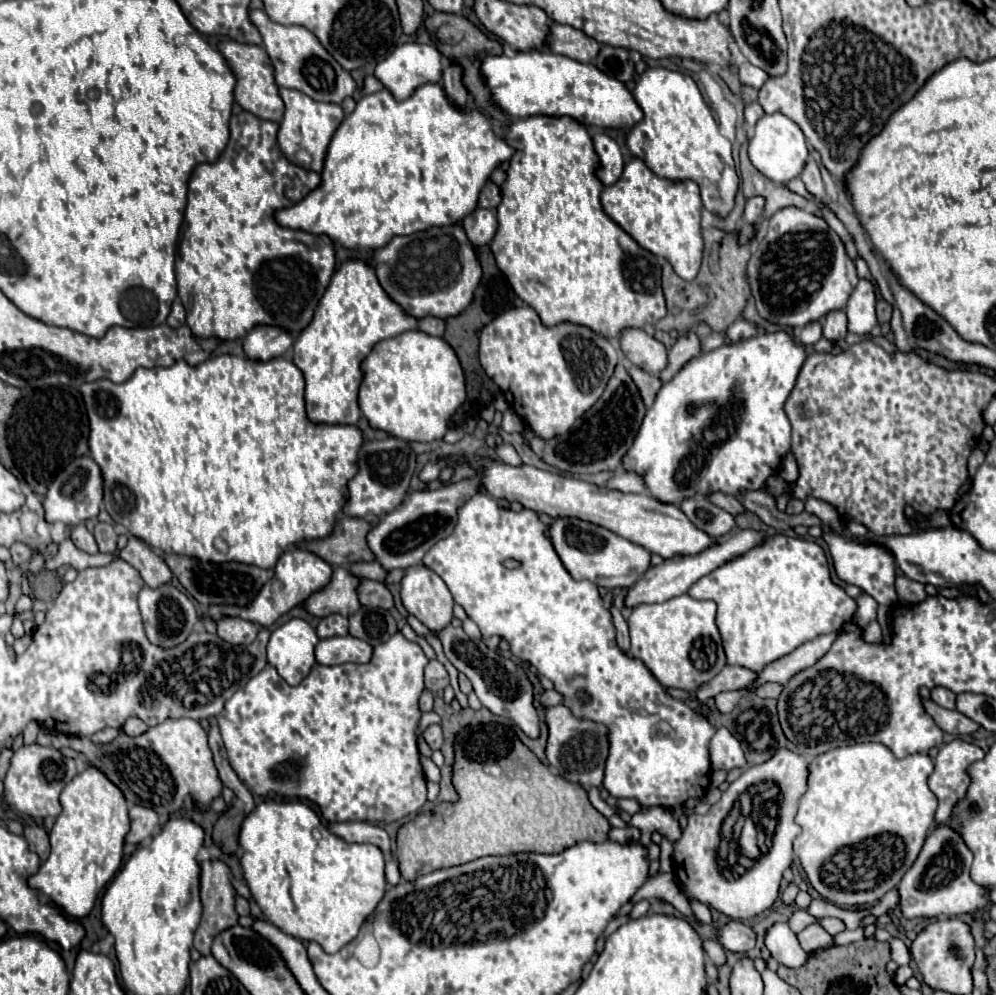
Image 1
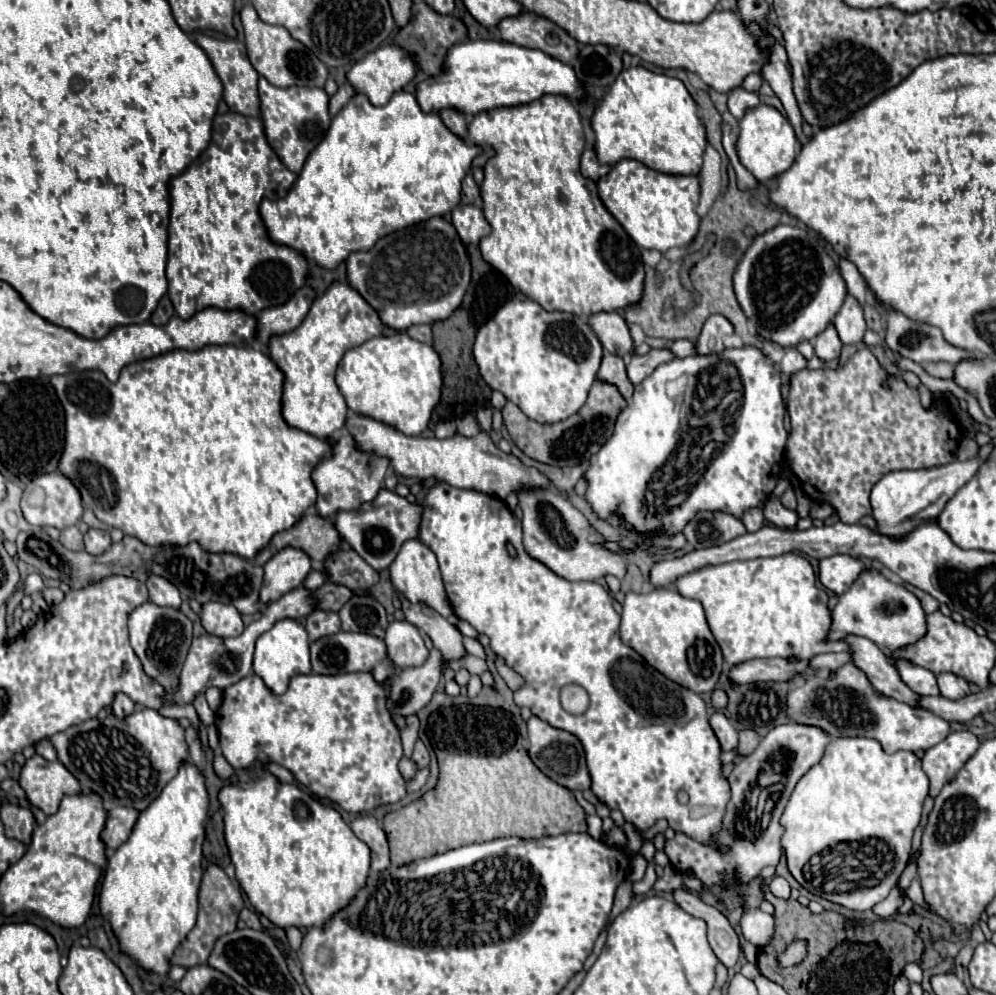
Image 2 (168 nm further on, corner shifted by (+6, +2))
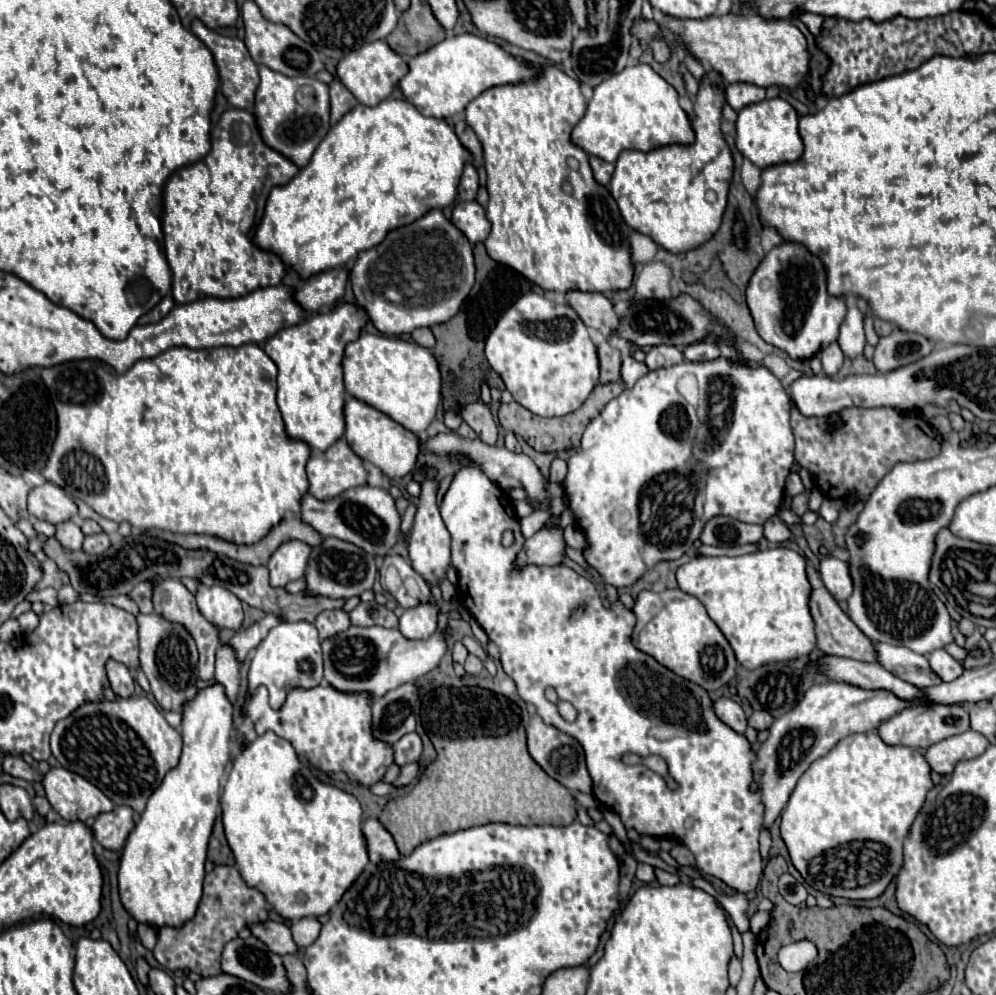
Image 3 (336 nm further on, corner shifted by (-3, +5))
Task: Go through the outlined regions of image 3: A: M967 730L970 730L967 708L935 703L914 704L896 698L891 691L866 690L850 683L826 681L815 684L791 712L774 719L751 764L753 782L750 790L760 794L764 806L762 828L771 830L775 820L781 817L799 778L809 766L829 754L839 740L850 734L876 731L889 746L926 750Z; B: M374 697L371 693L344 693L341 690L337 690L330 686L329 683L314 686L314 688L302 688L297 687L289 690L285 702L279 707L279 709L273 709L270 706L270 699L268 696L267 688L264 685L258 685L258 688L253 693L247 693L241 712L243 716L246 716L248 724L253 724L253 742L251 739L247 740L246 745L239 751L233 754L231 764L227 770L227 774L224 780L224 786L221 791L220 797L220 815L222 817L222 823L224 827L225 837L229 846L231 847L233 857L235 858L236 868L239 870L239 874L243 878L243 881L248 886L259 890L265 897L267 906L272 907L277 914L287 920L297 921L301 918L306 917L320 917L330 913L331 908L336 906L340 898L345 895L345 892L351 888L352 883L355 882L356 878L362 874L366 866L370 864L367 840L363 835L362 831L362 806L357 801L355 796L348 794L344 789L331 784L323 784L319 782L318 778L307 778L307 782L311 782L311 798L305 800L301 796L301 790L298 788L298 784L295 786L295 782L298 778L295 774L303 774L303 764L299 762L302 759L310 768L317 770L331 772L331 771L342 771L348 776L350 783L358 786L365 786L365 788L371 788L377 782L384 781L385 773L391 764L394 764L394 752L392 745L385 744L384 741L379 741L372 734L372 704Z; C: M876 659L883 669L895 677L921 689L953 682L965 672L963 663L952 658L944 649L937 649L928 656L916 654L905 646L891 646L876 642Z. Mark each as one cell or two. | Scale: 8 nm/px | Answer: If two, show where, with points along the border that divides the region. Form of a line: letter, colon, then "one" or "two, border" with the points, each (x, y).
A: two, border (914, 704), (908, 705), (888, 720), (883, 721), (876, 730)
B: two, border (253, 736), (268, 730), (274, 731), (292, 745), (300, 758)
C: two, border (927, 656), (927, 661), (932, 671), (942, 681)

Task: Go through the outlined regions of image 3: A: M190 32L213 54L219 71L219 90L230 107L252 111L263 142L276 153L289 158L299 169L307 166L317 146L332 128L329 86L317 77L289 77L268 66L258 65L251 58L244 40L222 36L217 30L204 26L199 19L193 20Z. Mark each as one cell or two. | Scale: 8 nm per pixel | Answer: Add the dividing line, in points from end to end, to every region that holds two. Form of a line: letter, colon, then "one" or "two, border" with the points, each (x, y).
A: two, border (259, 65), (259, 83), (255, 88), (252, 110)

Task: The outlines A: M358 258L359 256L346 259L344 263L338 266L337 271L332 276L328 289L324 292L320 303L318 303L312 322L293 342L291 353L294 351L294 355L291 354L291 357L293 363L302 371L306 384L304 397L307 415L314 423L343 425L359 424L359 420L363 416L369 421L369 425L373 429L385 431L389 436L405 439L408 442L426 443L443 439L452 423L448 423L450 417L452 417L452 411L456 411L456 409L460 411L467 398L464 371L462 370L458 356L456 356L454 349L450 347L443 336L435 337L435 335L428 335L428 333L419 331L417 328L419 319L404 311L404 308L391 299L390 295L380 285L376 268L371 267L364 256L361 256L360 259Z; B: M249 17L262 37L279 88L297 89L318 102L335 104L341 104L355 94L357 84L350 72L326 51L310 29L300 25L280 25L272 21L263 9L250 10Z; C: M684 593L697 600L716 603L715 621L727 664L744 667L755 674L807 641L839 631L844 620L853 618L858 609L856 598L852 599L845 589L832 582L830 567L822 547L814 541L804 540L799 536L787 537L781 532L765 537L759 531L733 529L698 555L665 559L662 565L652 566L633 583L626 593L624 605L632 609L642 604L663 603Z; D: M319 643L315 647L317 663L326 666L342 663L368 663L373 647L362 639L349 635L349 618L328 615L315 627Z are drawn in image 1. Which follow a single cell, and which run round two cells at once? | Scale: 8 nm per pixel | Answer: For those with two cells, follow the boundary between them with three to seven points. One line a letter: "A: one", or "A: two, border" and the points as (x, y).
A: two, border (416, 328), (380, 340), (363, 359), (363, 378), (357, 391), (357, 402), (362, 415)
B: one
C: two, border (764, 536), (748, 550), (730, 558), (704, 574), (687, 592)
D: two, border (348, 635), (335, 635), (319, 639)

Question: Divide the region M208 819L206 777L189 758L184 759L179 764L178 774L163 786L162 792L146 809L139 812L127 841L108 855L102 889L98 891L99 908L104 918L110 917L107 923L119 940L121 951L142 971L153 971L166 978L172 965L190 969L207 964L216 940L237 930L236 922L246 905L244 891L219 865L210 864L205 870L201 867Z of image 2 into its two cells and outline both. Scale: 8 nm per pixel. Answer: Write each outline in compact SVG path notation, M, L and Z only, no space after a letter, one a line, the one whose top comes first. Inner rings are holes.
M189 758L184 759L183 762L179 764L178 774L175 774L175 776L163 786L162 792L159 793L158 797L154 798L154 801L150 802L150 805L147 805L146 809L139 812L138 819L136 819L134 828L132 828L127 841L118 846L118 849L116 849L115 852L108 855L107 864L106 867L104 867L103 872L102 889L98 891L100 896L99 908L104 918L106 918L107 915L110 917L110 920L107 919L107 923L111 925L114 934L119 940L121 951L129 956L142 971L153 971L159 976L166 978L171 967L168 964L168 959L172 957L174 950L176 950L176 947L178 947L183 939L186 938L188 932L194 928L199 908L198 894L203 876L203 869L201 867L203 842L205 841L205 828L208 819L209 793L207 791L206 777L201 768L194 765Z
M210 864L207 869L203 870L198 894L197 921L195 921L194 928L188 932L186 938L176 947L174 954L168 959L168 964L170 966L179 965L184 969L207 964L216 940L227 933L233 933L233 931L237 930L236 922L239 920L242 908L245 908L246 905L243 894L244 891L239 888L237 883L230 880L224 868Z

